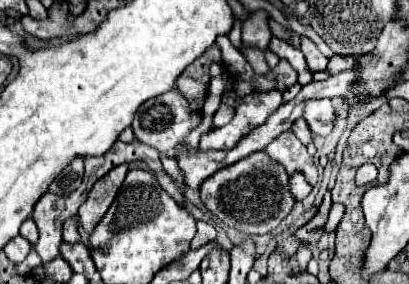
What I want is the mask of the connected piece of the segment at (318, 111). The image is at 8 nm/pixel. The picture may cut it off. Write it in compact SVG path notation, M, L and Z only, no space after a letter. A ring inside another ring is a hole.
M312 99L306 103L304 109L304 119L310 125L310 129L318 135L328 135L330 129L334 127L336 113L330 103L330 99Z

